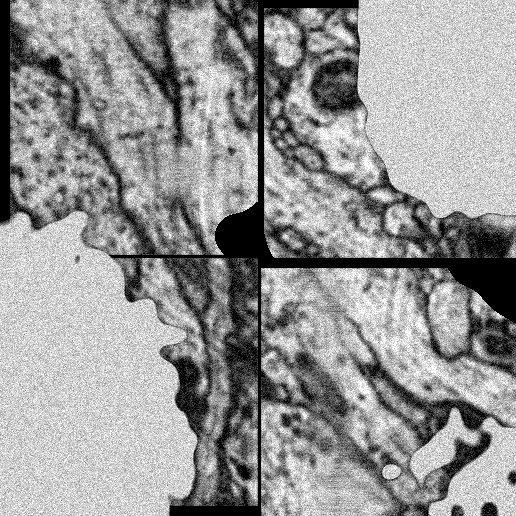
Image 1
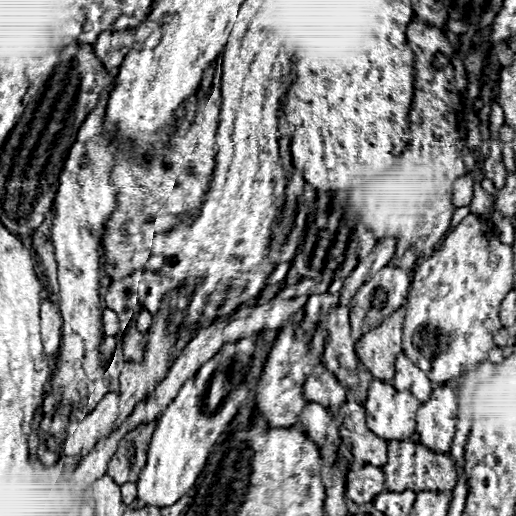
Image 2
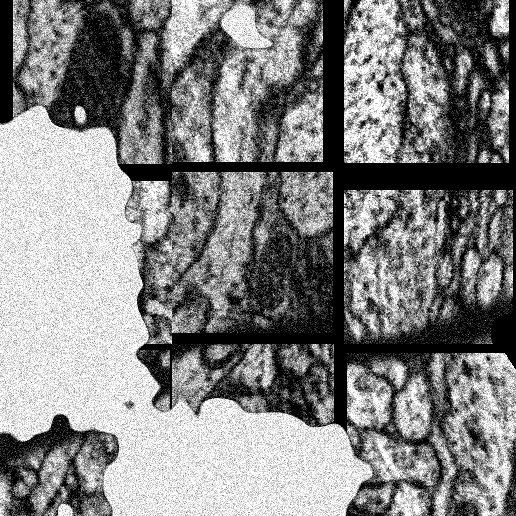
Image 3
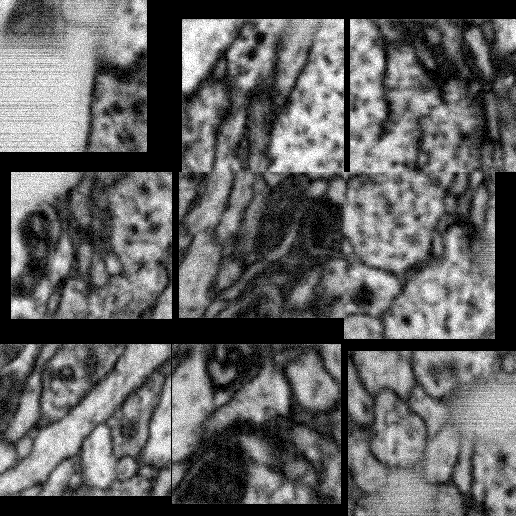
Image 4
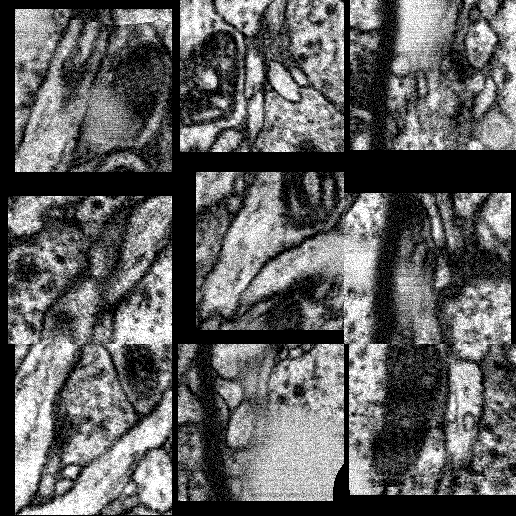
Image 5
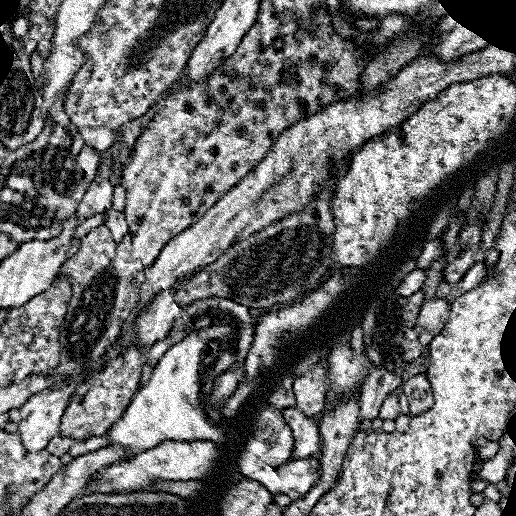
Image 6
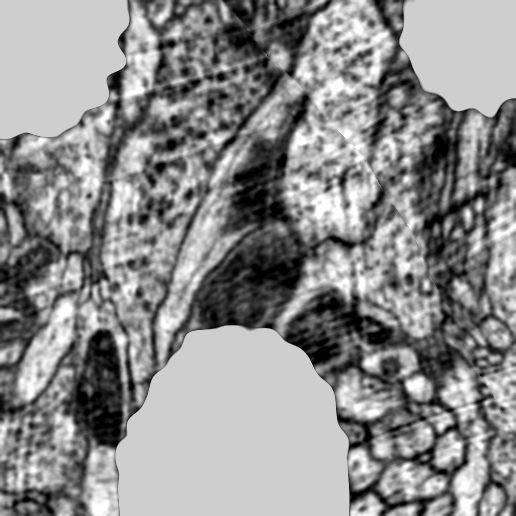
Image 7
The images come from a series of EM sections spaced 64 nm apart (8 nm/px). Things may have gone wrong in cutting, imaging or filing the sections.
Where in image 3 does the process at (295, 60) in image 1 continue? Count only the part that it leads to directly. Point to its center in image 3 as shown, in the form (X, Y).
(412, 411)

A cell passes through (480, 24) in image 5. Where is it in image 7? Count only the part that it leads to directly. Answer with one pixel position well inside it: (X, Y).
(476, 252)

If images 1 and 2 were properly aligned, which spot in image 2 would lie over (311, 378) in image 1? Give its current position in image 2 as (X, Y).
(101, 344)

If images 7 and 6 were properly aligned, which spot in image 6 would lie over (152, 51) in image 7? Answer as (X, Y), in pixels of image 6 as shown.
(249, 8)

